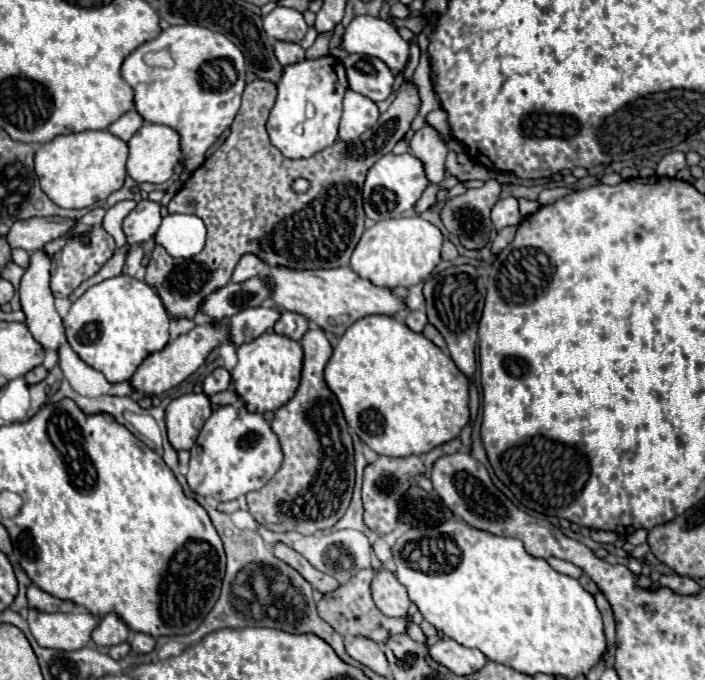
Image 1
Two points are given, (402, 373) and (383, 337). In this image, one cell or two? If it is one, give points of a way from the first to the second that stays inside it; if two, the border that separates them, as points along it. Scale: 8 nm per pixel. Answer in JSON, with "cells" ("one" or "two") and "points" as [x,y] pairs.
{"cells":"one","points":[[383,372]]}

